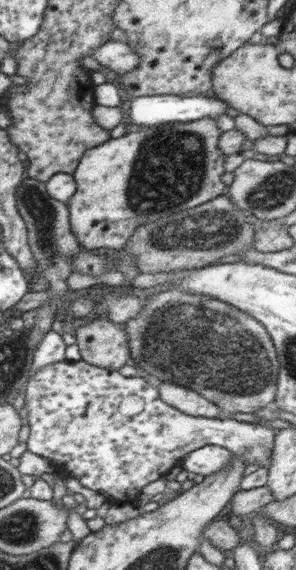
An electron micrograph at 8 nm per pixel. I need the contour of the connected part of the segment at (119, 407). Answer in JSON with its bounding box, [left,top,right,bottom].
[23,359,275,504]

